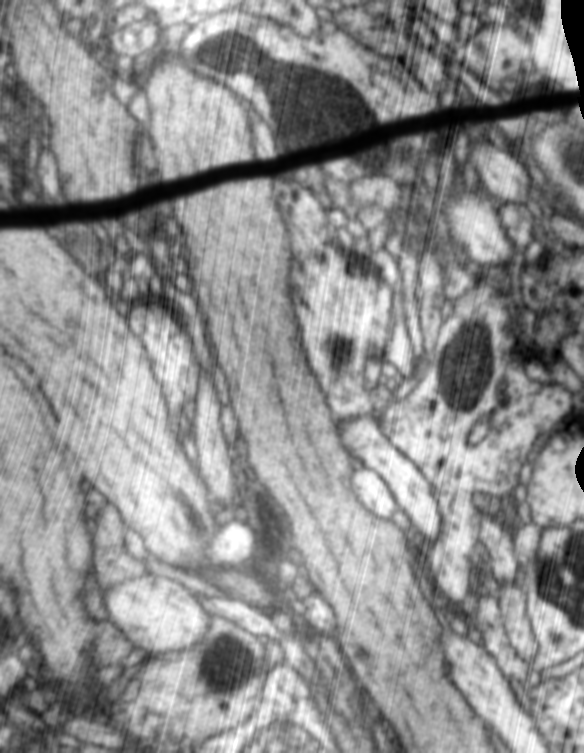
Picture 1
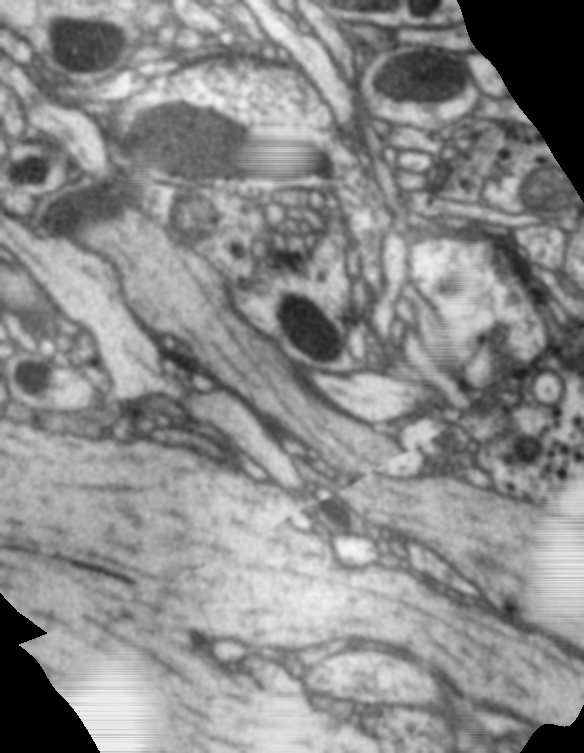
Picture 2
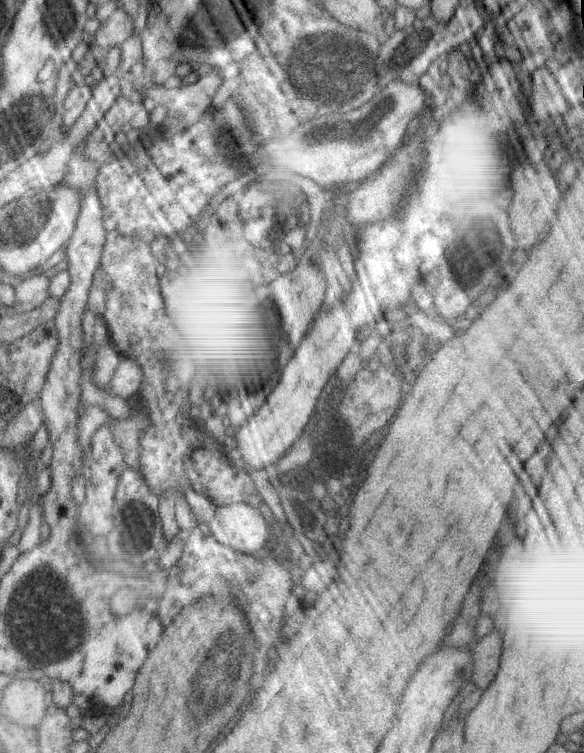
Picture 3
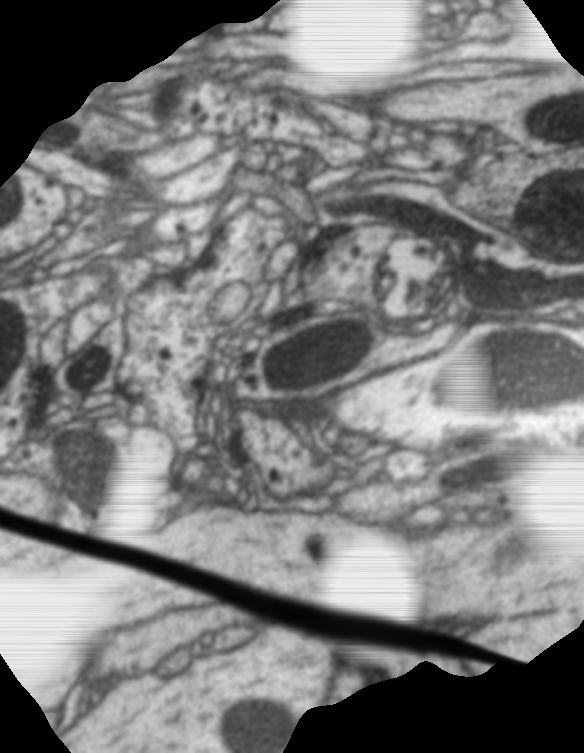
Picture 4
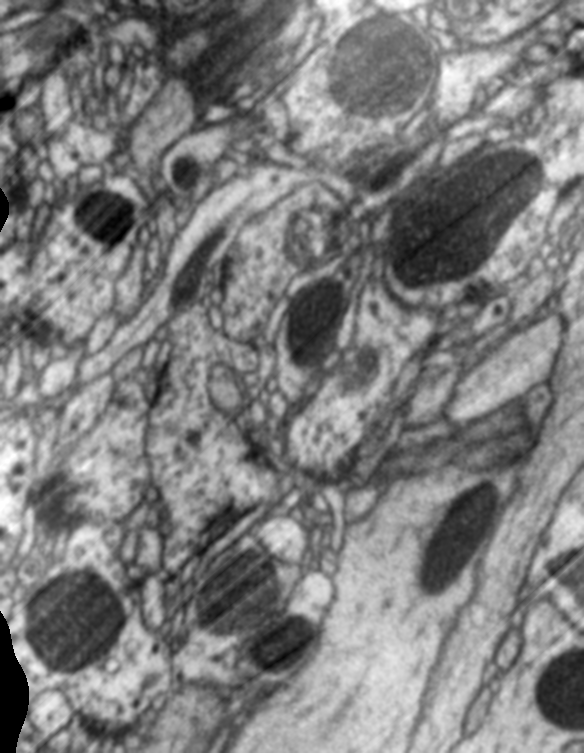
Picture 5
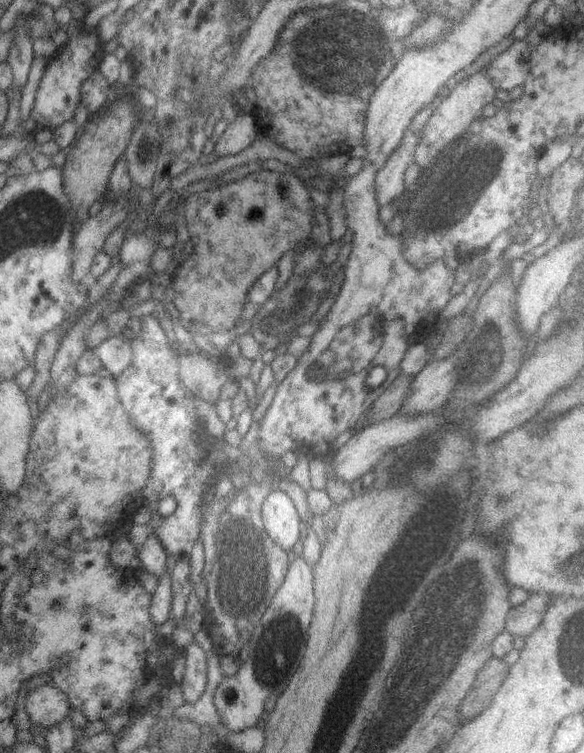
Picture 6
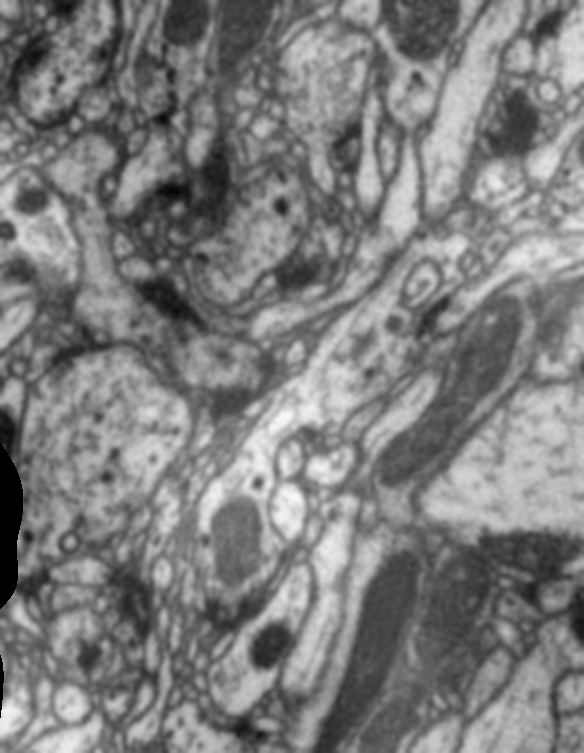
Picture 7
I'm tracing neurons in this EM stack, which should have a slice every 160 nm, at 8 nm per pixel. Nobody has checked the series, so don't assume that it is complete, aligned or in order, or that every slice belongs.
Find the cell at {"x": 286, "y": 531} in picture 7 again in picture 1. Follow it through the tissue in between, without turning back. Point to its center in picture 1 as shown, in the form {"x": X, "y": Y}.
{"x": 371, "y": 490}

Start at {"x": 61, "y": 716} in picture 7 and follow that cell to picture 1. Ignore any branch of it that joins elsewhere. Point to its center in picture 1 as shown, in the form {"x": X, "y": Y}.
{"x": 569, "y": 594}

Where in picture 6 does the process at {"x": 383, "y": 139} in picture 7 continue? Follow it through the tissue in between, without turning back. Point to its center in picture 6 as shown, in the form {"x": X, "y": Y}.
{"x": 388, "y": 186}

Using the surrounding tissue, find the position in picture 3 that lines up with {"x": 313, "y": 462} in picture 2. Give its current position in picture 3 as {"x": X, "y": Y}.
{"x": 334, "y": 486}

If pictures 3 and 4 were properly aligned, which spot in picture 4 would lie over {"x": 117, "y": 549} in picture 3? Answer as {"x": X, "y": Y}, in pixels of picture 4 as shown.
{"x": 62, "y": 363}

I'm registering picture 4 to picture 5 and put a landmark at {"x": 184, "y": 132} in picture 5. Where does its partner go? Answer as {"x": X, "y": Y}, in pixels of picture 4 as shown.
{"x": 393, "y": 121}

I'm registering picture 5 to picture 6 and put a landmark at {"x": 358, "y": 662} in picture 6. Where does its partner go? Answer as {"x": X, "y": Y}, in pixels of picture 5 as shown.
{"x": 389, "y": 669}

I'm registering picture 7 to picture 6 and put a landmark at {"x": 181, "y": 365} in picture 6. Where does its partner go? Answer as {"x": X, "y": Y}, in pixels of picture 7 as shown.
{"x": 197, "y": 352}

